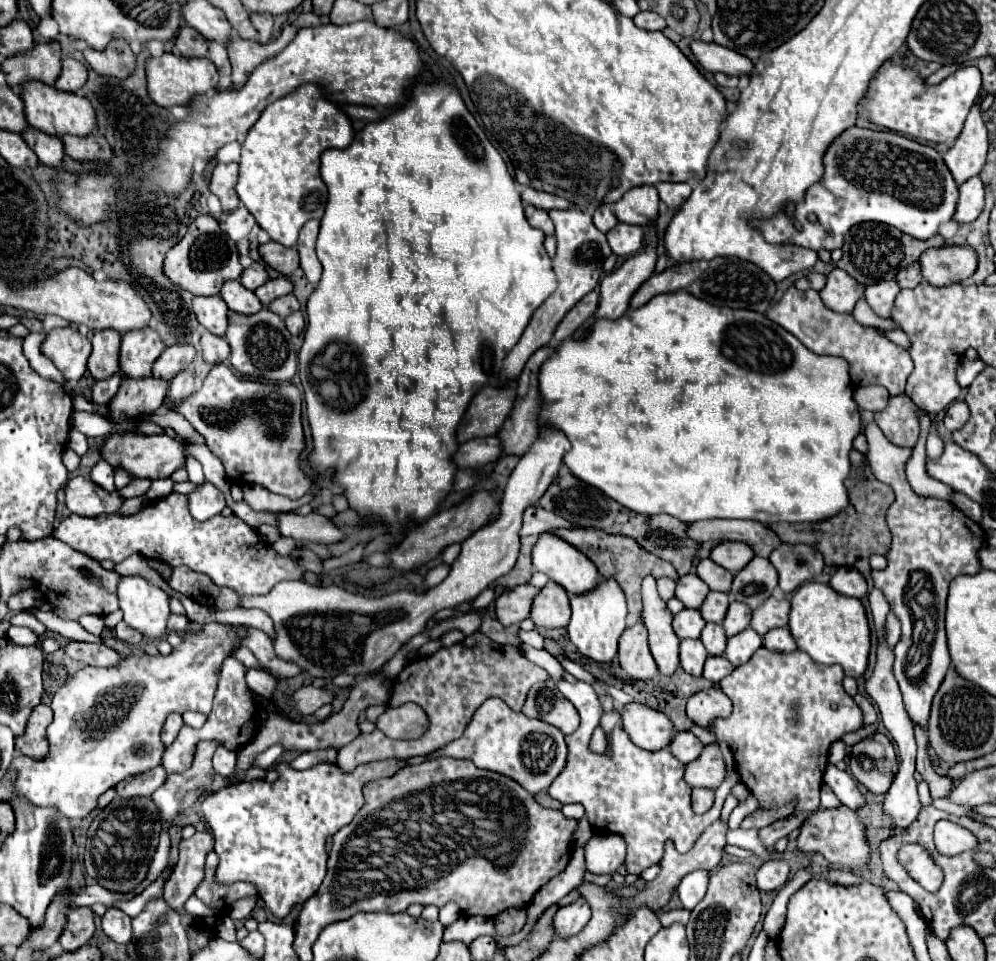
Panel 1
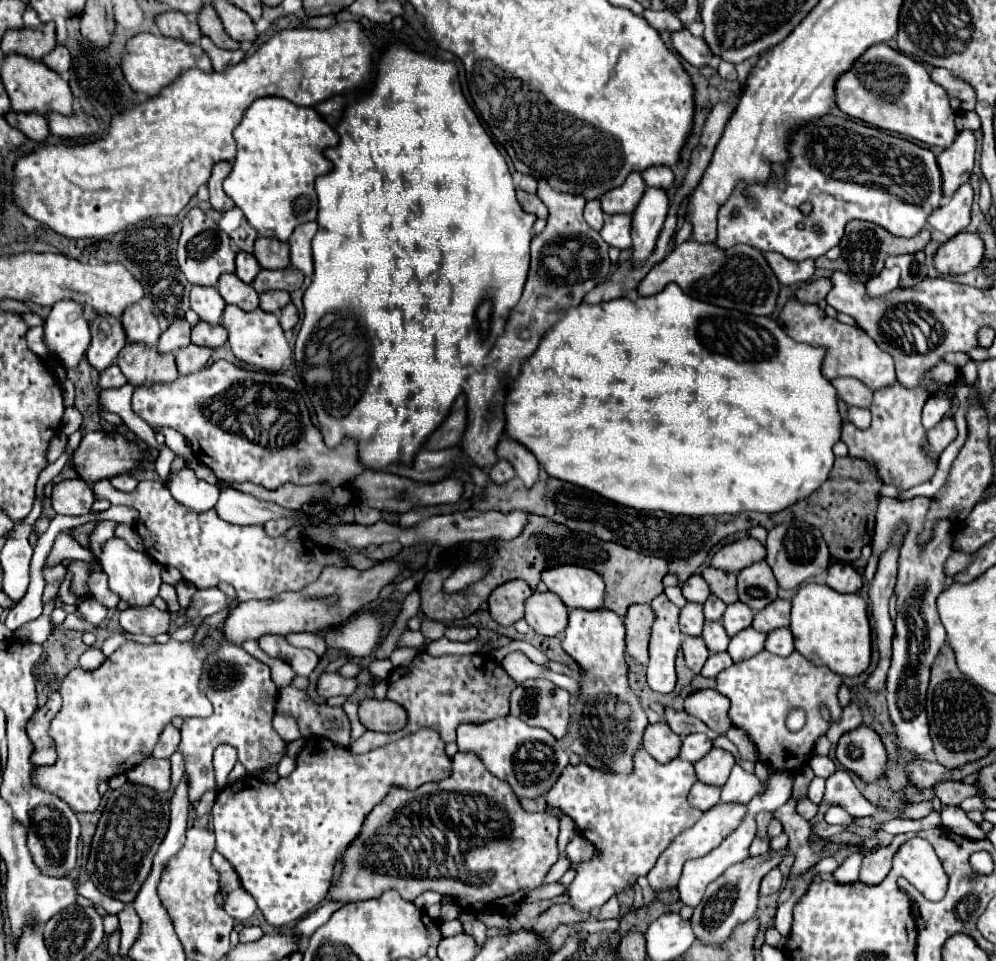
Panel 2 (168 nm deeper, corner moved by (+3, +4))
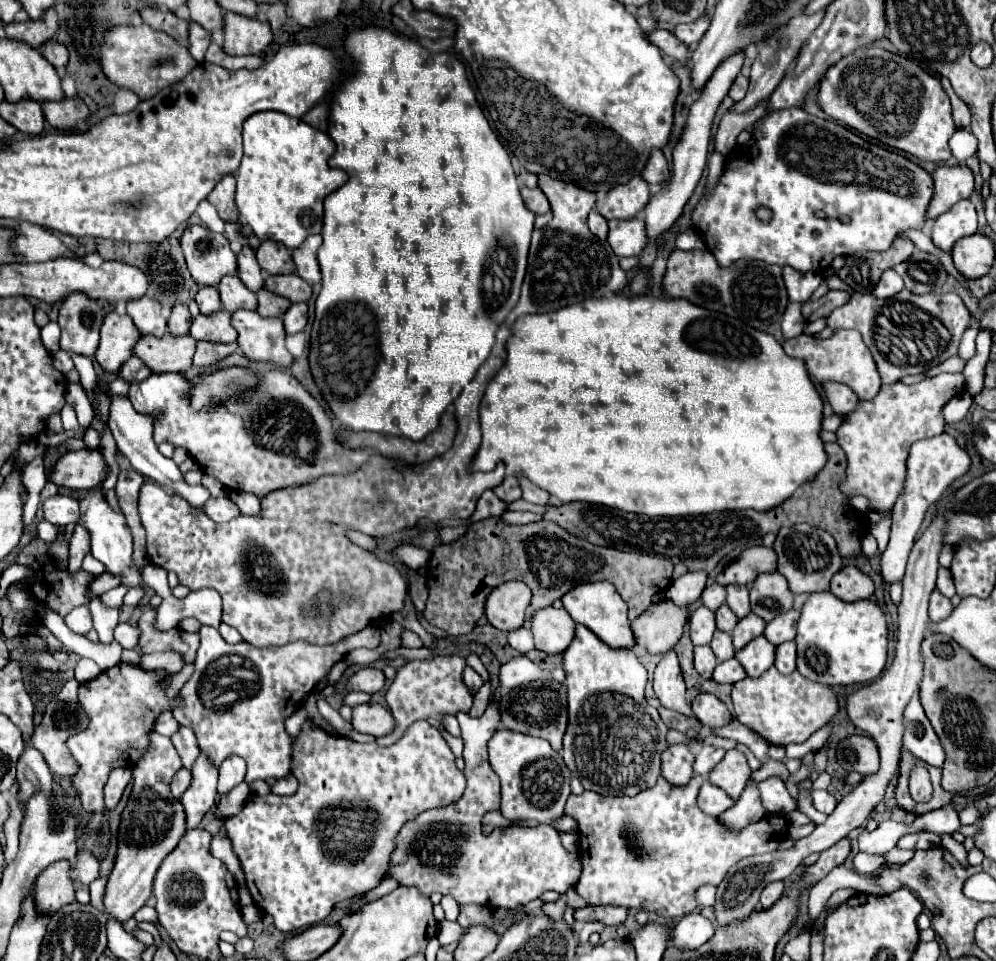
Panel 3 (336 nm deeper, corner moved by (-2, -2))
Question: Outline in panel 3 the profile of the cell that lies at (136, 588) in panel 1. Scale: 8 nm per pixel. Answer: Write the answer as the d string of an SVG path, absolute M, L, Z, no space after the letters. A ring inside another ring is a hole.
M102 488L88 490L84 498L80 500L80 526L84 526L90 534L90 546L92 546L92 556L100 560L110 574L122 576L122 584L128 584L130 588L142 586L142 574L140 570L132 568L132 534L128 530L126 518L122 512L116 512L110 508L106 502L106 496Z

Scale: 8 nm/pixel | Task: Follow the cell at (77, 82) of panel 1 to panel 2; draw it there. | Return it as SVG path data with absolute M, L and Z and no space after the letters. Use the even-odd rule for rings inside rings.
M57 46L51 54L47 54L47 58L43 58L43 64L57 74L65 74L71 68L71 54L65 46Z

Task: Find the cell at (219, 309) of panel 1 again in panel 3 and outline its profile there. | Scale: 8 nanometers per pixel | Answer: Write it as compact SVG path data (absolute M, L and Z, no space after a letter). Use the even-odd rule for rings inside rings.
M202 286L196 294L196 302L198 302L202 314L212 314L212 312L222 308L218 288L214 288L214 286Z

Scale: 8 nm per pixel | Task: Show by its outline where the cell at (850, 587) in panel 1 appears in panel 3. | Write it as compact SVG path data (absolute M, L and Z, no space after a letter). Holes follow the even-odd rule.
M844 566L834 578L832 578L832 586L830 586L832 594L838 596L844 602L856 602L856 600L864 600L870 598L874 592L874 584L872 580L862 574L856 566Z

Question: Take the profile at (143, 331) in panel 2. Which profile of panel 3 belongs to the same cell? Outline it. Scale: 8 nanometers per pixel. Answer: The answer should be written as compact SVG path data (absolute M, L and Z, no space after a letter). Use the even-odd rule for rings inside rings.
M142 296L138 300L128 302L128 316L134 320L136 328L146 336L164 336L166 334L166 318L162 318L160 302L154 296Z

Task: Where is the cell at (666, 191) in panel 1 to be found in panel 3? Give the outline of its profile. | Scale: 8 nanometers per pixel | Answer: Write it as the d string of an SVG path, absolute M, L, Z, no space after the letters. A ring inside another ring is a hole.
M652 150L648 162L642 170L642 178L652 186L660 186L662 182L668 180L668 176L670 176L670 170L668 170L668 164L666 164L662 150Z

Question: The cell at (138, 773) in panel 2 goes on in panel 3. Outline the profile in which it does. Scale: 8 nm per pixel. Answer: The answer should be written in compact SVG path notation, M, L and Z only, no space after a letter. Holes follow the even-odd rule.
M180 768L180 772L176 772L176 776L172 780L174 798L180 798L188 790L190 784L192 784L192 772L188 768Z

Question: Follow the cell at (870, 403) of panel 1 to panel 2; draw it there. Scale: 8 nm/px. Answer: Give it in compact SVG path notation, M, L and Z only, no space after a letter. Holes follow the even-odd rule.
M835 378L833 386L837 388L837 394L843 402L849 406L859 406L859 408L869 408L873 400L873 390L869 386L863 386L857 378Z

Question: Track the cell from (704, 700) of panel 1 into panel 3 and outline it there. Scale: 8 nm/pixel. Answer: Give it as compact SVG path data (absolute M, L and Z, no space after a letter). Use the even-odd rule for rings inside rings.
M698 694L692 700L692 710L696 718L708 726L708 728L720 728L730 722L730 712L722 700L718 700L714 694Z

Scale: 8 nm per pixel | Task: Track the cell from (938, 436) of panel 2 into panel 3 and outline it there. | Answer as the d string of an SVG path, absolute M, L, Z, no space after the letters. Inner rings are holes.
M940 434L934 438L926 438L926 440L918 440L912 444L910 454L908 454L908 462L906 462L906 482L904 482L904 490L900 492L894 510L892 510L892 534L890 534L890 542L886 552L882 554L882 578L892 584L896 580L904 578L904 570L906 570L906 560L908 554L912 550L914 538L918 534L918 528L926 516L926 510L936 504L936 500L944 494L944 490L956 480L960 478L970 466L970 456L966 454L966 450L962 450L956 440L948 434Z

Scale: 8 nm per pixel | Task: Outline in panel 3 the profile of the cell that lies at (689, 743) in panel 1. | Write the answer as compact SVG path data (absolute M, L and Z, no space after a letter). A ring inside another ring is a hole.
M704 746L698 754L696 754L696 762L694 762L694 774L700 774L700 776L708 776L710 770L724 758L726 750L720 750L720 748L714 748L714 746Z

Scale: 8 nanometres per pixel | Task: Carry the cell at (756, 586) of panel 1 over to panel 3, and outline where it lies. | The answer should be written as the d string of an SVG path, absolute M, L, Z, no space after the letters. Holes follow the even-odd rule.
M772 572L758 576L756 582L750 586L750 602L752 602L752 612L762 620L770 622L792 608L794 596L784 576Z

